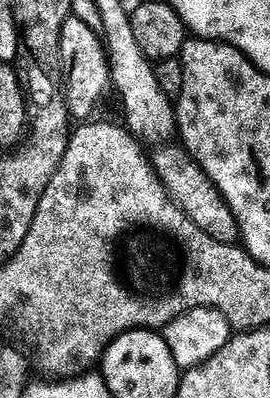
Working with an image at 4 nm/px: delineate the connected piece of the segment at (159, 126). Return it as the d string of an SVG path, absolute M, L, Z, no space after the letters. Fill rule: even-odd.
M130 49L127 53L108 53L112 70L112 85L122 96L122 109L126 112L125 128L129 129L143 146L166 145L175 140L178 119L175 106L166 98L164 90L158 86L158 77L150 70L151 62L141 50Z

